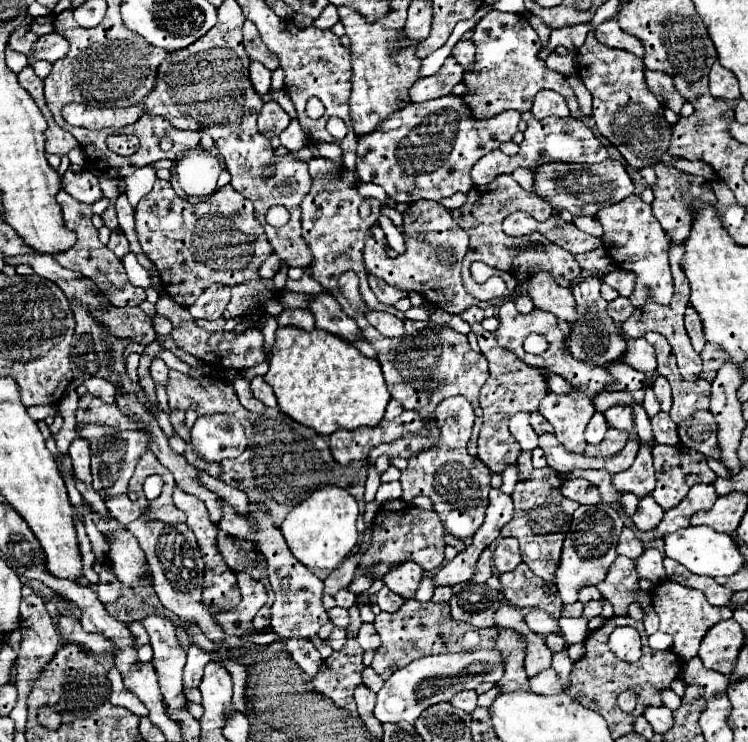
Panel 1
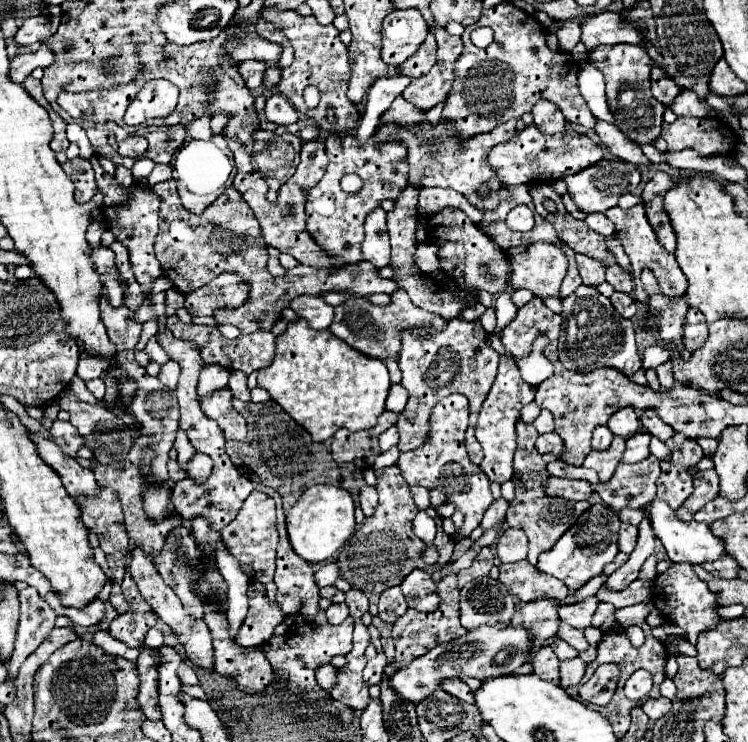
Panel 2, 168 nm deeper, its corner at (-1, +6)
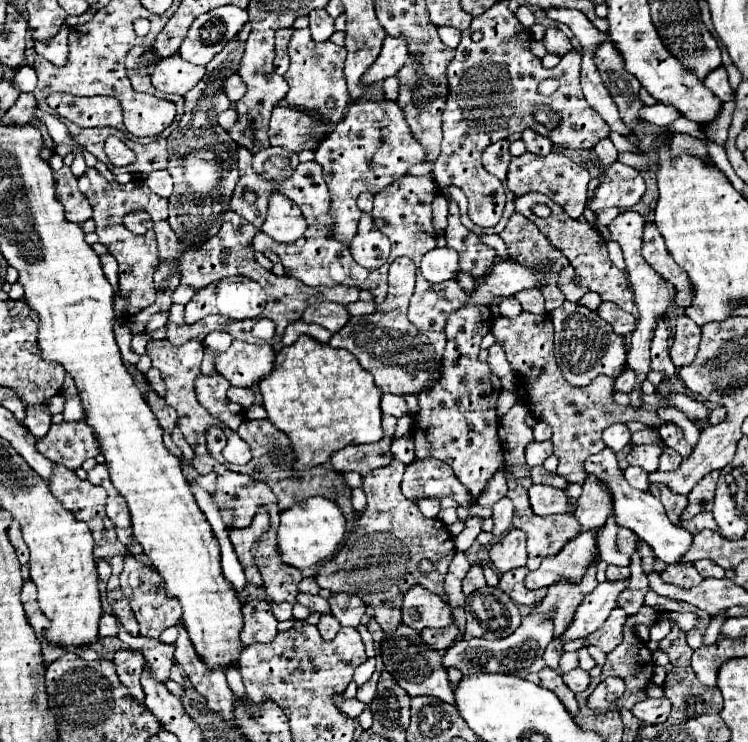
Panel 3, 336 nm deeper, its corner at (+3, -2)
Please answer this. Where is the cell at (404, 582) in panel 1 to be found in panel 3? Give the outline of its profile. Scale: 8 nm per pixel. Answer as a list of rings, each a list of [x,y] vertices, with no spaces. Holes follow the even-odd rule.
[[[412,586],[404,594],[402,620],[406,626],[416,630],[444,628],[452,622],[452,610],[442,598],[430,594],[424,586]]]

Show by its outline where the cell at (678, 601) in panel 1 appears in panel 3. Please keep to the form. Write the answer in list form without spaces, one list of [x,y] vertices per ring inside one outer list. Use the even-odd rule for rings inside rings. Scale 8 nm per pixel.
[[[674,564],[674,566],[668,566],[660,578],[664,582],[670,582],[678,588],[684,588],[684,590],[690,590],[694,586],[698,586],[704,578],[696,572],[696,568],[692,564]]]

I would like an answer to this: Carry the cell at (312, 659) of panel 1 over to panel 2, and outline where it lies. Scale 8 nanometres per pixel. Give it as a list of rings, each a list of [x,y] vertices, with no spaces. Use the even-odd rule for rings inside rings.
[[[326,664],[326,666],[320,666],[318,670],[316,670],[316,680],[318,680],[318,684],[324,688],[324,690],[332,690],[332,686],[336,684],[336,674],[338,674],[338,670],[334,668],[334,666],[330,666],[330,664]]]

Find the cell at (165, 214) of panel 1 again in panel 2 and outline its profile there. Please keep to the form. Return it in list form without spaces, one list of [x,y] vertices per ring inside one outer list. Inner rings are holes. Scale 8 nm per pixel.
[[[174,180],[160,182],[152,186],[156,194],[160,194],[160,232],[156,238],[156,256],[164,268],[164,274],[174,282],[174,288],[182,294],[188,294],[212,280],[212,276],[222,274],[222,270],[214,270],[214,262],[218,262],[218,254],[226,250],[226,272],[242,274],[242,278],[250,280],[250,302],[238,310],[218,310],[214,312],[216,324],[232,324],[240,328],[242,334],[252,334],[258,330],[270,332],[274,324],[280,320],[280,314],[284,308],[290,306],[290,302],[300,294],[312,294],[320,296],[326,292],[352,292],[356,296],[370,296],[376,292],[392,294],[398,284],[394,280],[384,280],[378,276],[378,270],[370,266],[370,262],[350,264],[346,268],[310,268],[298,264],[289,270],[285,276],[274,277],[268,268],[268,252],[266,242],[262,242],[262,232],[258,226],[258,220],[254,218],[254,212],[246,202],[242,202],[240,194],[230,188],[230,196],[220,196],[206,214],[196,216],[188,210],[182,210],[178,202],[178,192],[174,186]]]

